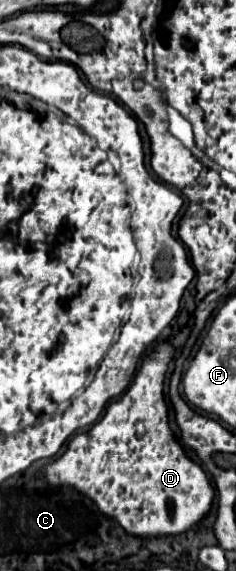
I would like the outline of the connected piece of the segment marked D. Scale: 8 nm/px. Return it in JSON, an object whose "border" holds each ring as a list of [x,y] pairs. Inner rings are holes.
{"border":[[[169,343],[159,345],[143,363],[143,369],[137,373],[133,385],[125,391],[125,395],[111,403],[99,423],[95,423],[89,431],[79,433],[71,439],[65,455],[45,467],[45,479],[51,485],[73,485],[81,493],[89,495],[99,511],[107,517],[117,519],[117,523],[137,537],[163,537],[163,535],[179,535],[197,525],[207,511],[211,509],[215,491],[205,475],[205,471],[193,463],[177,437],[169,429],[167,407],[163,399],[163,375],[167,371],[167,363],[173,359],[173,347]],[[107,447],[107,463],[117,463],[117,471],[99,469],[99,457],[103,459],[103,449]]]}

